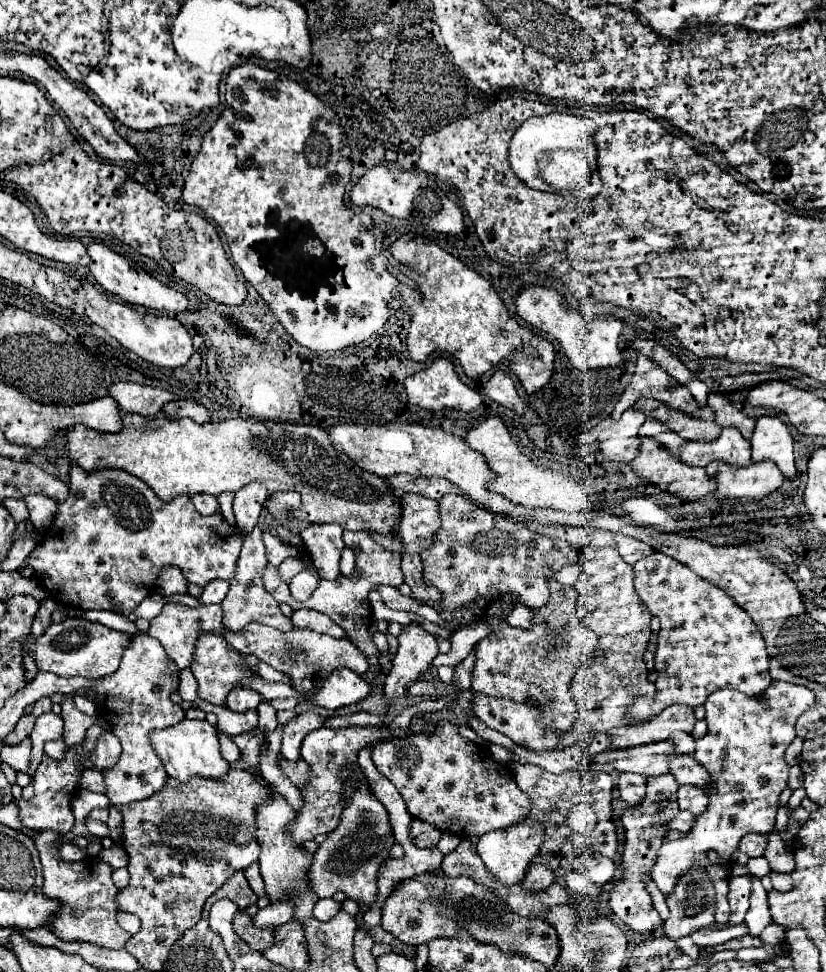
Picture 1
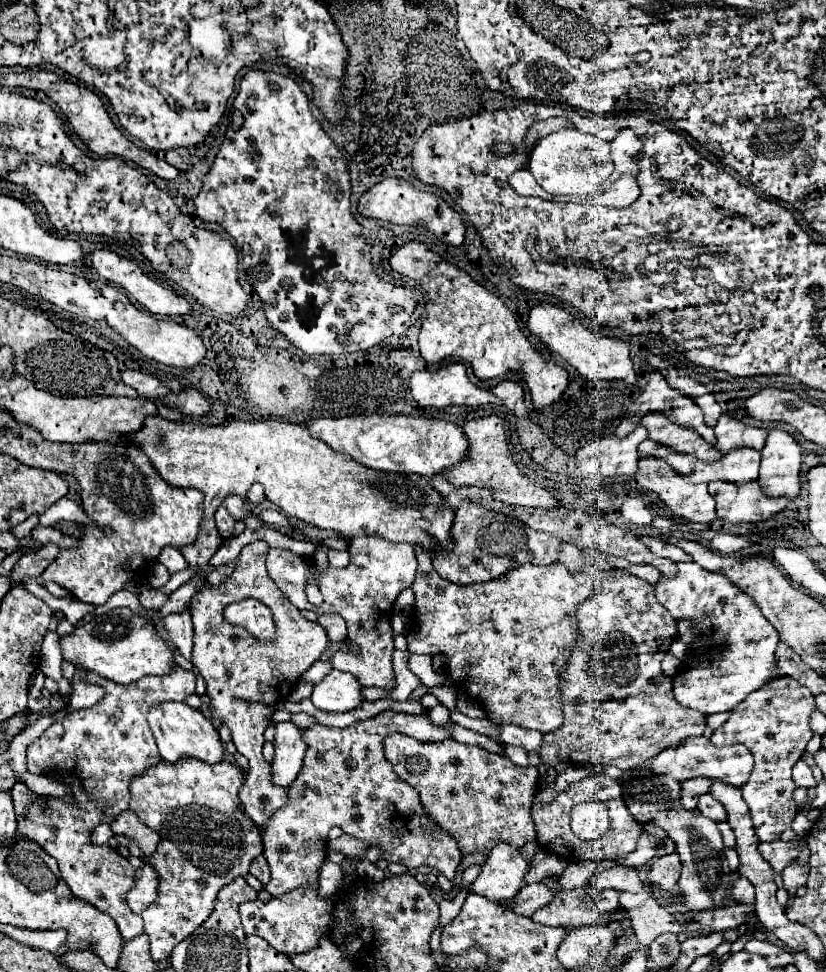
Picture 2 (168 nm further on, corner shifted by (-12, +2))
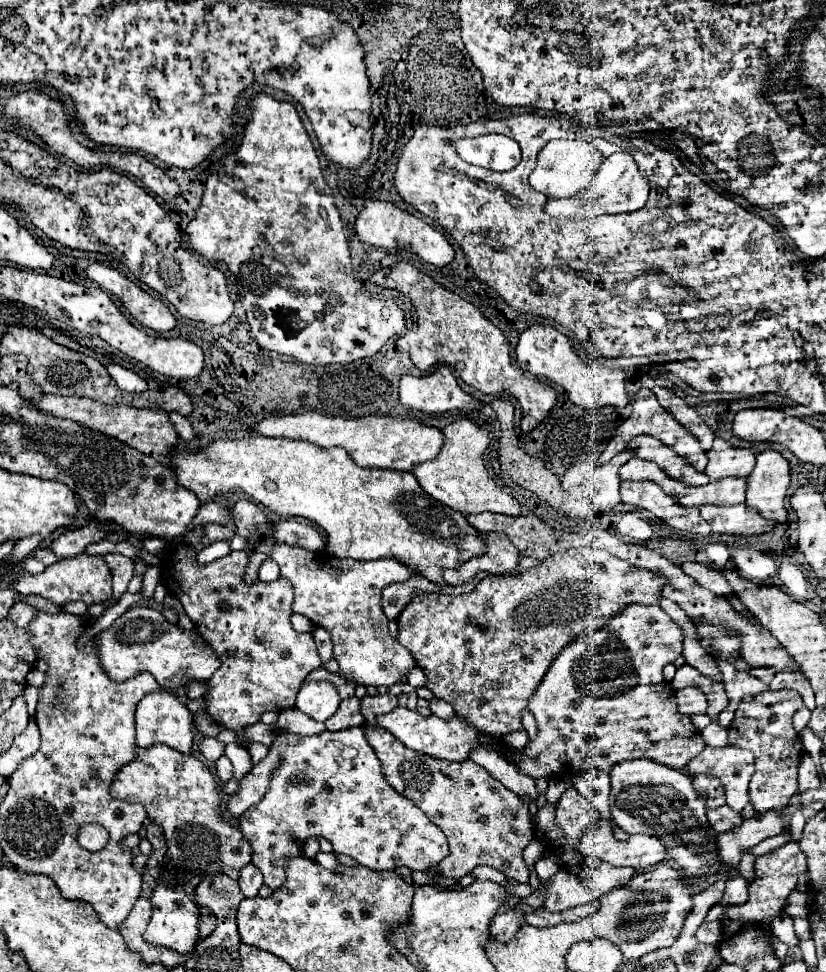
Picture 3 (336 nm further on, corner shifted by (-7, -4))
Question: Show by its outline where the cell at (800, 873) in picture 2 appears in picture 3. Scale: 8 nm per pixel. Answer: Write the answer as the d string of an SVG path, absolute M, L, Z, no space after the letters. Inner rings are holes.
M782 912L780 916L776 916L772 920L772 934L782 940L788 946L796 946L798 938L794 934L794 926L792 926L792 916L788 916L786 912Z

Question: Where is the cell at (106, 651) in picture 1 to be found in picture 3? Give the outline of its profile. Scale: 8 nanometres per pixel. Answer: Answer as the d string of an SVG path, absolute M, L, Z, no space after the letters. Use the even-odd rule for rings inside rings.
M134 606L128 612L124 612L118 620L114 620L110 628L102 630L94 638L94 644L100 666L104 668L110 680L122 684L138 676L140 672L150 672L162 688L176 690L176 696L184 704L188 700L186 698L188 680L194 678L196 682L202 682L210 678L220 666L218 656L208 648L208 644L202 644L202 640L194 632L168 624L158 610L144 606Z

